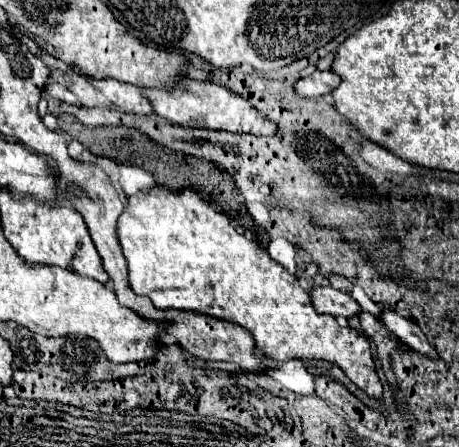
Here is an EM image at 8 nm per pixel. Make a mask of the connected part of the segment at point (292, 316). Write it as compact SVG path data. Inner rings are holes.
M156 186L150 194L128 196L128 208L122 212L118 222L118 238L128 262L132 290L148 296L156 308L192 310L218 320L234 322L254 336L256 348L266 358L276 362L298 358L302 362L318 360L338 364L360 390L376 400L382 400L382 384L374 370L368 338L354 328L342 328L334 316L318 314L312 308L310 294L298 284L298 278L272 260L264 248L240 236L228 222L226 214L214 214L214 208L200 198L198 192L184 190L176 196L170 190Z

